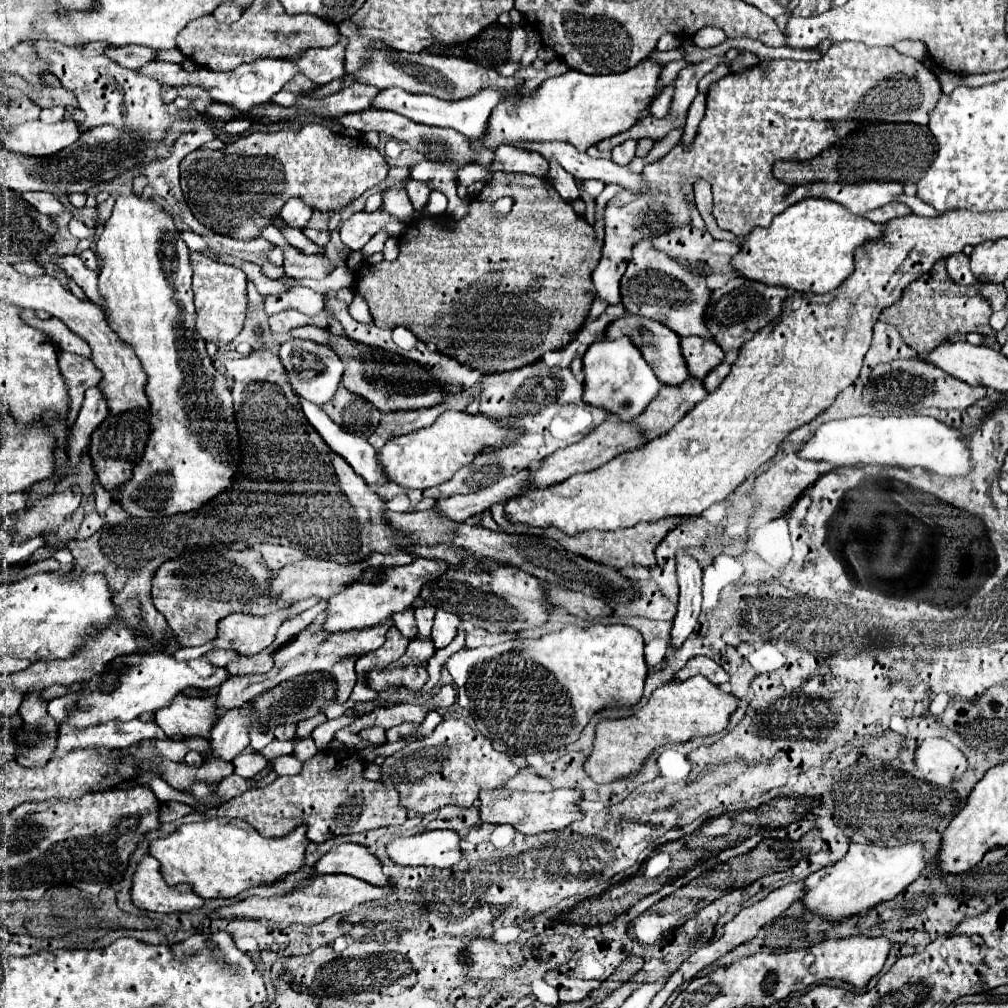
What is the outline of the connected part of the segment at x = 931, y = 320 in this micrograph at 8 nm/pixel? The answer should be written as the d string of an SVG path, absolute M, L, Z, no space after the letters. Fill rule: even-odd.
M939 260L931 272L923 274L915 282L911 282L903 298L895 302L893 306L885 308L881 312L885 316L885 322L895 326L903 338L903 342L919 352L921 358L929 354L933 348L939 344L947 342L949 336L953 334L967 334L967 332L993 332L989 326L989 316L991 316L991 306L989 302L979 294L977 286L961 286L951 280L951 276L945 270L945 260ZM937 304L959 304L953 310L937 310Z

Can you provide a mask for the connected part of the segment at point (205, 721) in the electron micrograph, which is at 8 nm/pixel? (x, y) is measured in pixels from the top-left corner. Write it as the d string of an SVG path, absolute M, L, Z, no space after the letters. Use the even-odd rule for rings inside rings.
M179 694L171 706L155 712L155 724L171 736L207 736L215 724L215 696L187 698Z

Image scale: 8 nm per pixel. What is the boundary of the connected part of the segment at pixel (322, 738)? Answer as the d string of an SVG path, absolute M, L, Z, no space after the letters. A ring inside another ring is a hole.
M341 716L341 718L337 718L337 720L329 720L327 724L315 728L315 732L313 732L315 746L317 746L319 750L327 750L327 744L329 744L329 740L333 738L333 732L337 732L337 728L343 728L343 726L351 724L353 720L355 720L355 716Z

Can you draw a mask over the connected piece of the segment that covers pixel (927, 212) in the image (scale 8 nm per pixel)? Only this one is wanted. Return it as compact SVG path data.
M901 196L901 198L897 198L899 202L907 202L907 206L915 212L915 214L919 214L919 216L941 216L941 214L947 214L949 210L945 210L945 212L939 212L939 210L933 210L933 206L929 206L929 204L925 204L925 202L921 202L917 196Z

